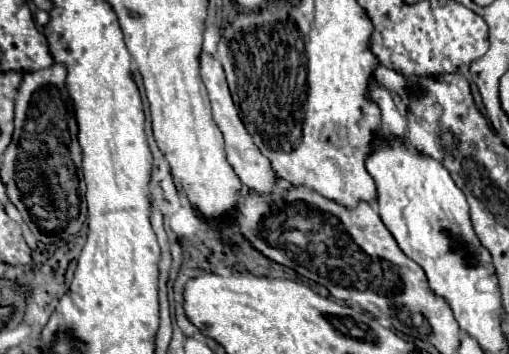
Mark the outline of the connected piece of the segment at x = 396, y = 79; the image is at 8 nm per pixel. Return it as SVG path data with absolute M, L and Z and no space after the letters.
M377 65L377 67L375 67L373 77L375 77L379 83L383 83L389 91L393 91L393 93L397 93L397 95L401 95L401 89L405 89L405 79L403 79L397 71L387 69L387 67L383 67L383 65Z

